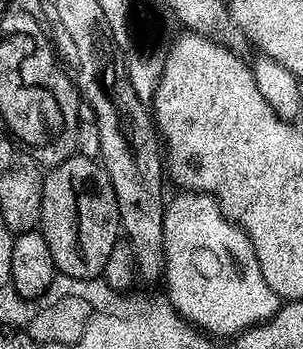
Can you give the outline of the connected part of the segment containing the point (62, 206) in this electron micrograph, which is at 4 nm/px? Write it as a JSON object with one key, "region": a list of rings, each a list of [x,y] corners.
{"region":[[[70,154],[62,158],[51,172],[47,171],[42,177],[38,222],[44,242],[48,242],[48,250],[52,250],[55,269],[61,275],[81,280],[99,279],[104,270],[104,262],[108,262],[108,254],[112,254],[112,250],[120,242],[116,190],[112,190],[112,182],[101,163],[89,156]]]}

